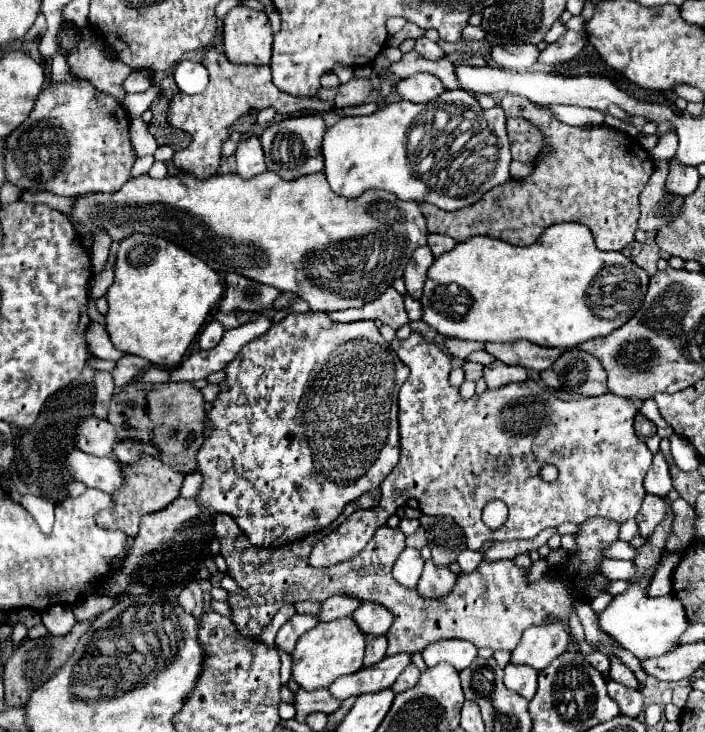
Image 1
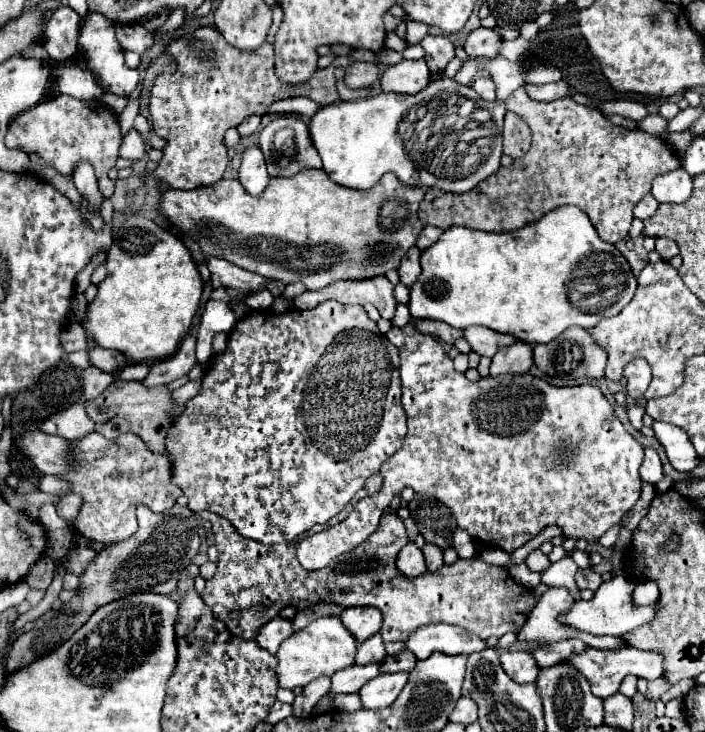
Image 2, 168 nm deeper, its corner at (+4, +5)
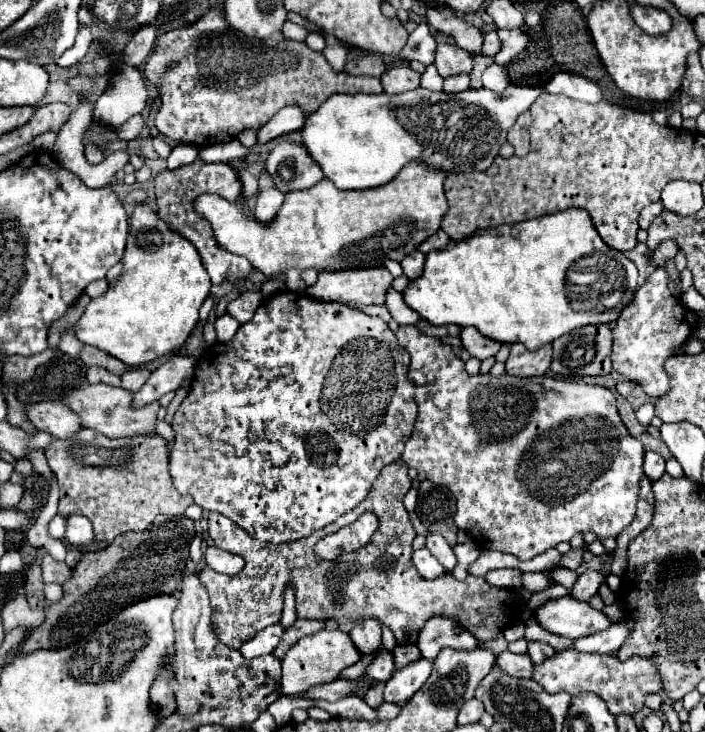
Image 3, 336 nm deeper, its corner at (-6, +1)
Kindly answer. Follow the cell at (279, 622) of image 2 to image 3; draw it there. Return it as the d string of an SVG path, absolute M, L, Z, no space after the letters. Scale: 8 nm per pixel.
M278 623L266 627L266 629L262 629L262 633L256 633L254 639L246 641L246 645L240 647L242 657L246 657L246 659L254 659L254 657L272 653L272 651L276 649L276 645L278 645L282 633L284 633L284 629L282 629L282 625L278 625Z

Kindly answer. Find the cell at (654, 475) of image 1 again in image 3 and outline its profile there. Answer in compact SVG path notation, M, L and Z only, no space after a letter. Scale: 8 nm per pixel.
M646 451L642 469L644 469L644 475L650 477L650 481L656 481L658 477L664 475L664 457L654 451Z

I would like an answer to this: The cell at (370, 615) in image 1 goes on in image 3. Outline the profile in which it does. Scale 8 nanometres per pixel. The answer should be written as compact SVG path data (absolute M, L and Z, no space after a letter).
M376 619L358 621L356 627L350 631L350 639L362 655L378 651L380 649L380 621Z

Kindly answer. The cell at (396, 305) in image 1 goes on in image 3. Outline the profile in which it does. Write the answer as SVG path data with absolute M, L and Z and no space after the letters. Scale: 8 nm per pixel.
M380 265L374 269L338 269L318 271L314 287L306 295L318 301L356 301L362 305L384 305L386 289L392 283L390 271Z

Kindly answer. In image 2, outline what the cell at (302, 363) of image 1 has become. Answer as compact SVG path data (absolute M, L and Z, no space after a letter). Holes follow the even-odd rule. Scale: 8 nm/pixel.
M334 301L322 303L310 311L288 309L288 313L276 315L270 309L252 311L246 319L236 323L236 327L228 335L226 349L214 359L210 359L206 367L206 375L202 379L200 393L186 403L184 413L180 413L166 437L166 447L172 457L174 477L172 481L182 489L188 497L188 507L196 513L208 509L226 517L240 535L262 541L264 545L274 545L280 541L292 541L294 537L302 535L316 523L326 523L334 515L338 515L344 505L356 495L358 489L366 483L368 477L378 473L380 465L394 455L404 441L406 435L406 413L400 403L400 371L398 371L398 349L378 331L376 323L368 319L364 307L352 305L344 307ZM204 415L204 417L202 417ZM208 417L218 417L214 423Z

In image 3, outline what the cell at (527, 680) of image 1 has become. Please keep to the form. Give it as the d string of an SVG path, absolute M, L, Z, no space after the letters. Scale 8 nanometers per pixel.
M508 649L498 655L496 665L504 673L508 673L510 677L518 677L518 679L530 677L532 675L532 669L534 669L534 663L530 661L528 655L516 655L516 653L510 653Z

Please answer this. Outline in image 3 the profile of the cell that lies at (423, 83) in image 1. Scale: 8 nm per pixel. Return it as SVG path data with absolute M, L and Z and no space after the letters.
M392 65L386 69L386 73L382 73L380 77L384 93L394 95L394 93L404 93L404 91L412 91L420 87L420 73L412 71L408 65Z

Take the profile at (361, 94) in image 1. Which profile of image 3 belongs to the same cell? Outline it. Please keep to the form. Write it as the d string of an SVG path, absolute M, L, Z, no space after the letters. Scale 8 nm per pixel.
M370 53L366 57L360 57L356 61L348 61L346 63L346 73L350 73L350 75L380 77L384 71L386 71L386 65L382 63L382 57L374 55L374 53Z

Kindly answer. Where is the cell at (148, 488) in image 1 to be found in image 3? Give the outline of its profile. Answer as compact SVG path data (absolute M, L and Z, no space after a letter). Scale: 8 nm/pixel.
M80 429L72 439L54 439L50 449L44 449L50 469L58 477L60 487L60 507L62 515L84 515L94 525L96 541L112 541L116 535L126 531L144 531L156 515L184 515L188 505L194 503L192 497L182 495L174 489L168 471L168 451L166 441L160 435L134 435L110 439L94 429Z

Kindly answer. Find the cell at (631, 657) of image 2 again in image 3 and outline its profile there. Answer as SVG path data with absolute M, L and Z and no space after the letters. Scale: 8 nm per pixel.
M558 651L554 657L546 659L542 665L534 665L532 679L544 687L548 693L566 691L570 695L594 693L606 701L612 715L634 715L644 707L646 693L660 693L662 683L656 671L654 659L632 657L628 661L618 661L616 655L580 653L580 651Z

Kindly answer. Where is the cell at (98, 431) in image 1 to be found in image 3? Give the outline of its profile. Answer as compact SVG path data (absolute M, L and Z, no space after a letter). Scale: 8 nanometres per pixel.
M60 401L24 403L26 415L38 431L46 431L58 439L70 439L82 427L76 413Z

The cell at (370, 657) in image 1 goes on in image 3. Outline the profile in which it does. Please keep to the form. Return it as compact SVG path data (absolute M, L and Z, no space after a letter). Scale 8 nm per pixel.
M380 649L380 653L378 653L378 657L370 663L370 667L366 669L366 675L368 677L372 677L374 681L388 681L390 677L392 677L392 673L396 671L396 667L394 667L394 657L392 657L392 653L390 651L386 651L386 649Z

